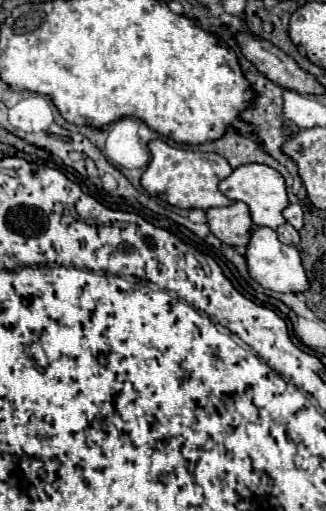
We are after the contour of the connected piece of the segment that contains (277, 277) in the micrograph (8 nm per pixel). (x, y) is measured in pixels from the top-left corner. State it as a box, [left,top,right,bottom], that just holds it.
[246,226,308,292]

